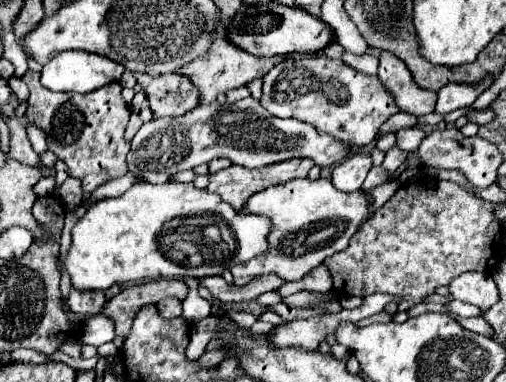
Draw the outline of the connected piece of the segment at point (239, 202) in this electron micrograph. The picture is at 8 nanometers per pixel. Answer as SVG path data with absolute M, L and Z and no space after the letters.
M293 158L293 160L277 162L277 164L265 166L265 168L255 168L255 170L249 170L249 168L241 168L241 166L231 164L231 166L225 168L225 170L219 170L219 172L215 172L215 174L209 174L207 192L219 194L219 196L221 196L227 204L231 204L235 210L243 210L243 206L245 206L245 202L249 200L251 194L261 192L261 190L265 190L267 186L285 184L285 182L295 180L295 178L305 178L307 172L309 172L313 166L315 166L313 160L309 160L309 158Z

